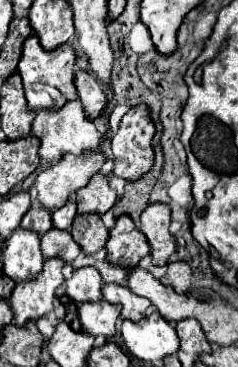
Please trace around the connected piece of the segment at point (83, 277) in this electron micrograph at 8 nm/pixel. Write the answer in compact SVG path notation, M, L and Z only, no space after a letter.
M78 268L70 280L64 282L64 292L68 298L74 302L92 302L92 300L102 300L102 276L96 268Z

